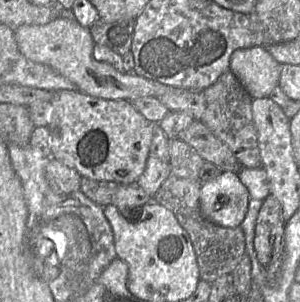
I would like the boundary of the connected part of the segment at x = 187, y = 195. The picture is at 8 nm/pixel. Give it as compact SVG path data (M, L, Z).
M170 175L155 194L153 201L170 210L188 233L196 255L200 279L212 284L223 275L231 275L240 263L245 254L245 237L240 226L219 226L202 215L199 204L201 186L200 181Z

